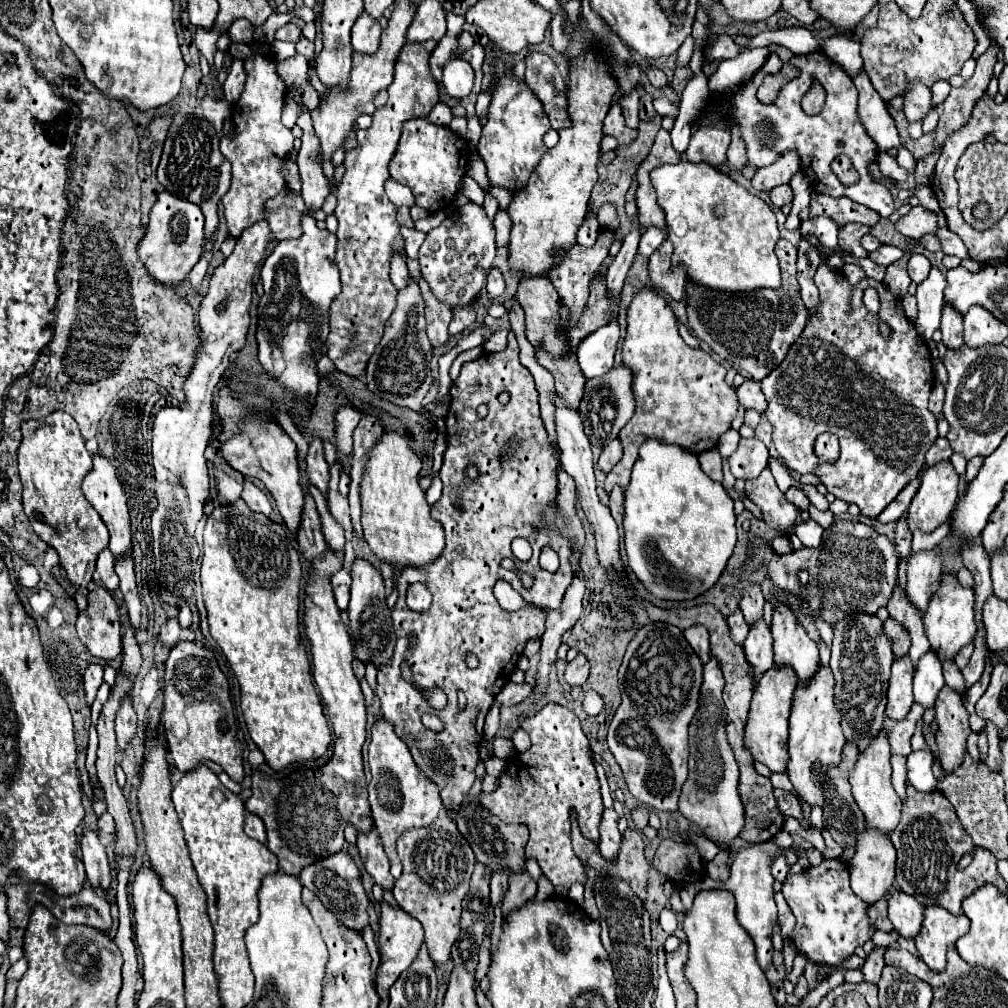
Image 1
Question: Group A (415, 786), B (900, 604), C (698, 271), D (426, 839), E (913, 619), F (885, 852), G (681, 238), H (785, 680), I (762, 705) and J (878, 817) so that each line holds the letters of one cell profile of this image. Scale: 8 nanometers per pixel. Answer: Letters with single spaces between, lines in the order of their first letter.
A
B E
C G
D
F
H I
J

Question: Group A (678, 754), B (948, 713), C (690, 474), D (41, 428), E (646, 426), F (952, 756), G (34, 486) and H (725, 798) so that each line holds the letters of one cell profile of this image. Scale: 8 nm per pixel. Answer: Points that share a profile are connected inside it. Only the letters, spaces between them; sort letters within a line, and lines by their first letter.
A
B F
C
D G
E
H

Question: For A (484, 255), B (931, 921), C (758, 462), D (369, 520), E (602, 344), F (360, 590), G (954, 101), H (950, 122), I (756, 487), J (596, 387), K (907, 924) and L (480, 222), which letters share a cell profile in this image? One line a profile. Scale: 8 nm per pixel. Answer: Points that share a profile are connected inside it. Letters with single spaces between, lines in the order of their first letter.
A L
B
C
D
E
F
G H
I
J
K

